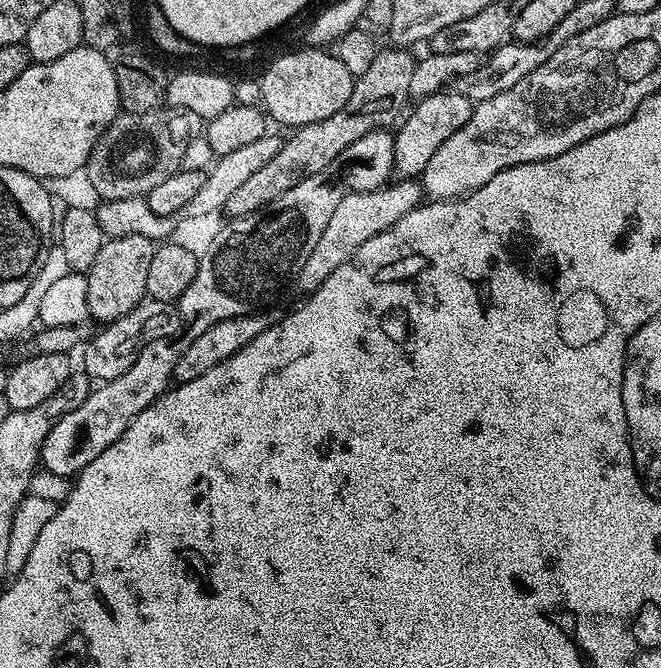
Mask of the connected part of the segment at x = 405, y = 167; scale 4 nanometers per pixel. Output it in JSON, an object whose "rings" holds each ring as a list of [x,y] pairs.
{"rings":[[[441,90],[430,94],[423,97],[417,104],[420,105],[412,113],[409,111],[399,121],[394,132],[392,176],[396,180],[416,180],[423,177],[430,158],[434,158],[434,153],[442,147],[442,142],[446,142],[450,134],[458,134],[458,130],[462,130],[462,126],[470,122],[470,114],[474,107],[473,101],[451,90]]]}

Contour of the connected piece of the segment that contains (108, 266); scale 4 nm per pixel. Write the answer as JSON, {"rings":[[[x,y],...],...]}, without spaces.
{"rings":[[[140,234],[116,236],[103,241],[94,264],[86,273],[86,306],[89,317],[97,325],[112,324],[118,318],[130,314],[145,299],[150,260],[154,251],[154,241],[142,238]]]}

